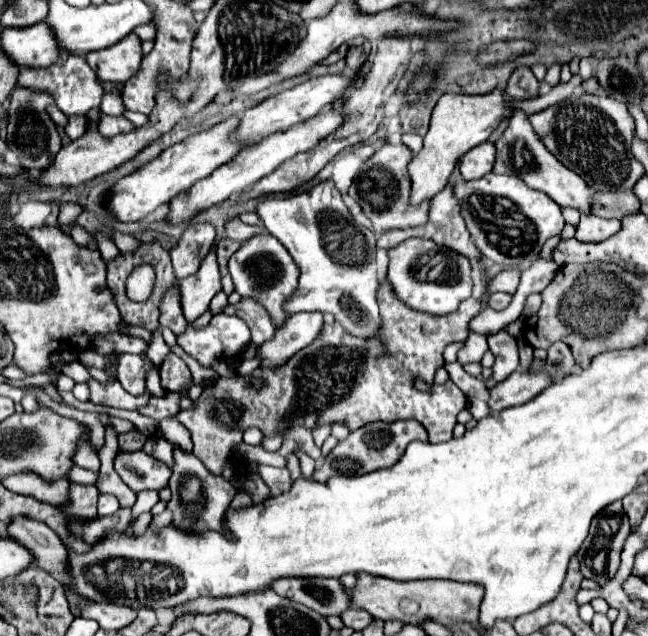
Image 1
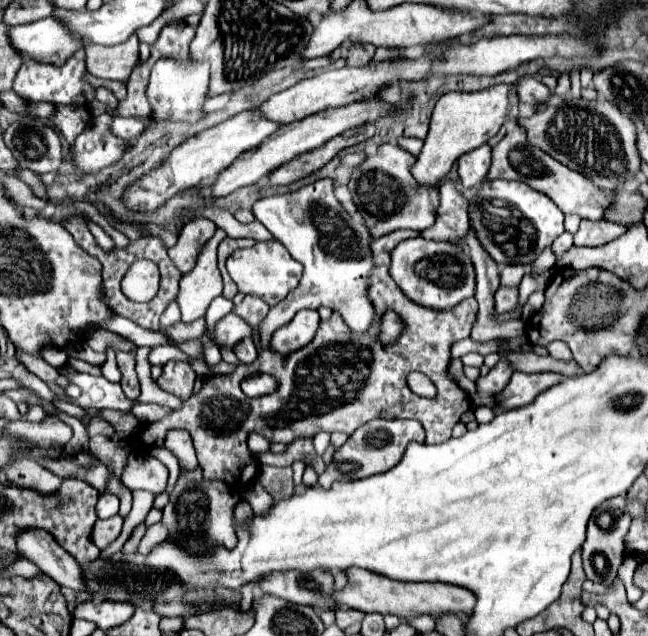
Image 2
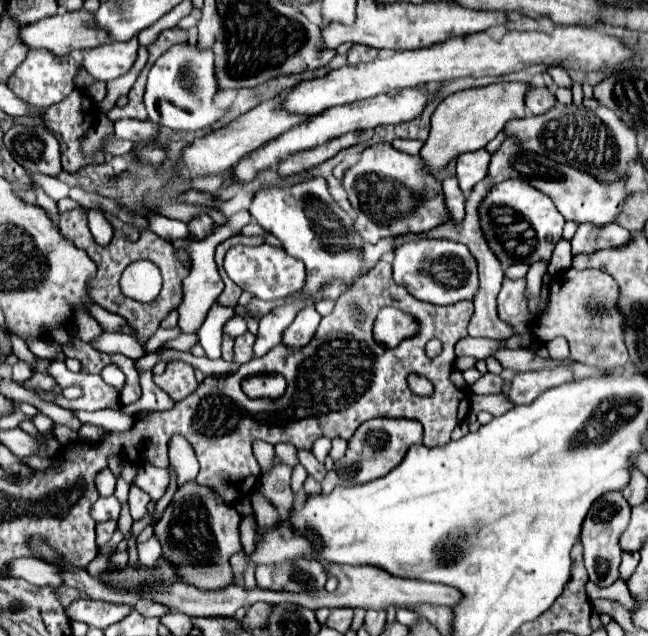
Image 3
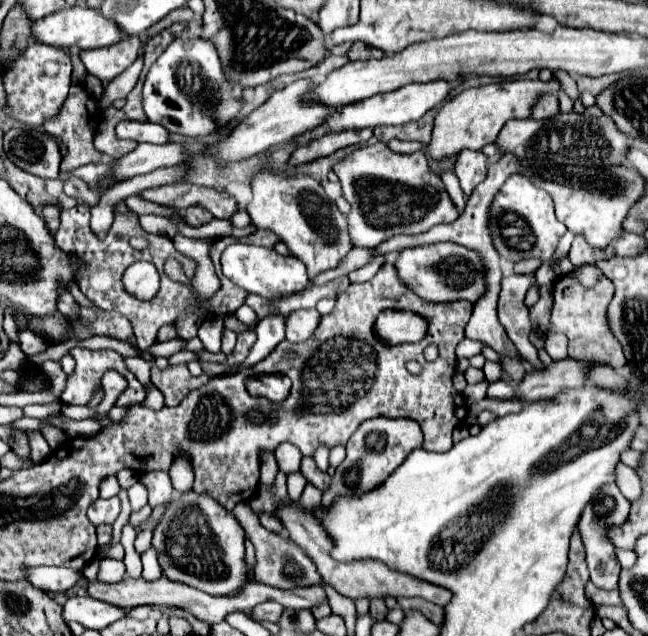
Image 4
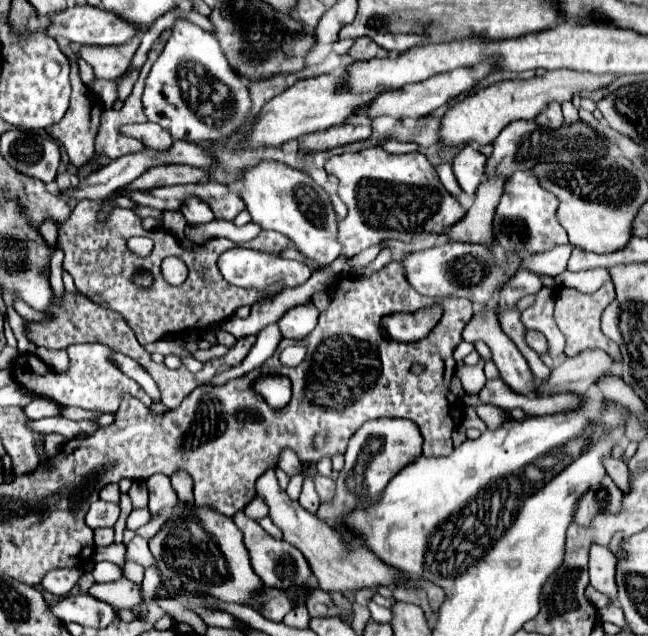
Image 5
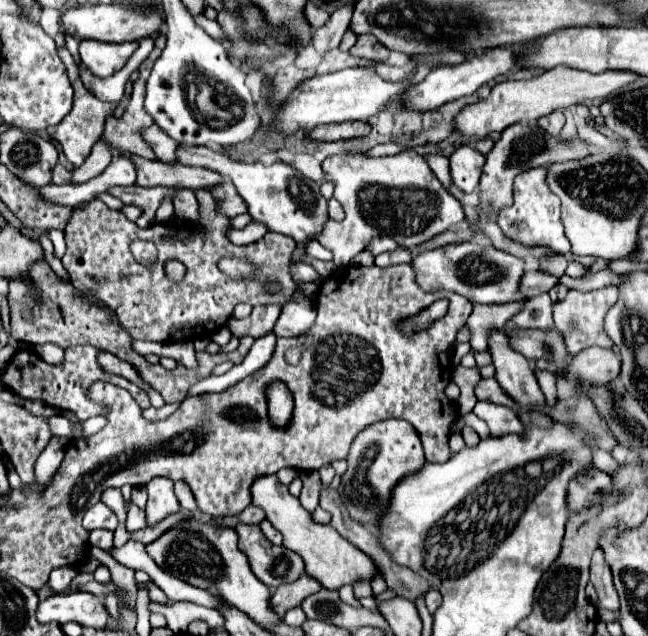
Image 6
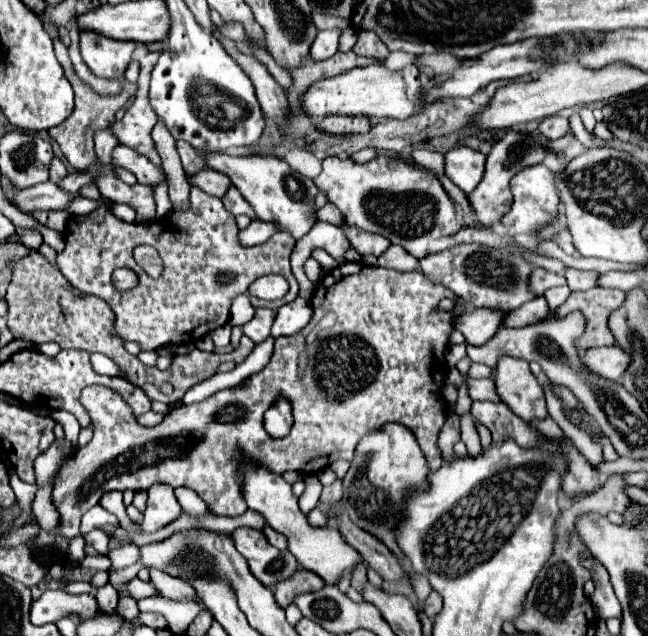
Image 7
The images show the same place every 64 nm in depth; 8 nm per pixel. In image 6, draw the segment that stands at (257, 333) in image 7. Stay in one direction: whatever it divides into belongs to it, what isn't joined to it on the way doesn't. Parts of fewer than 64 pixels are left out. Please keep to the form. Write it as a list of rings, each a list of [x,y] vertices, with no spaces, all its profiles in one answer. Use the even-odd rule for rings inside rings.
[[[254,306],[252,308],[252,314],[244,320],[238,320],[238,318],[230,318],[228,320],[228,328],[232,332],[232,336],[236,338],[242,338],[242,336],[252,336],[252,338],[258,338],[260,334],[268,334],[274,326],[274,322],[278,320],[278,312],[282,306]]]

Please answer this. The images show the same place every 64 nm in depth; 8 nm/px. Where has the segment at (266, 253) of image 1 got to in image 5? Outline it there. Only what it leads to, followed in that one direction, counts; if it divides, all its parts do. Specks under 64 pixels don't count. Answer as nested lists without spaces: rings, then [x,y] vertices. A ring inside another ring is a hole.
[[[232,248],[232,250],[224,252],[218,258],[218,268],[230,284],[242,286],[242,288],[254,288],[254,290],[260,290],[260,292],[268,292],[270,286],[282,286],[282,288],[300,286],[312,274],[312,268],[306,266],[304,262],[284,260],[280,256],[272,256],[272,254],[266,254],[266,252],[260,252],[260,250],[250,250],[250,248]]]

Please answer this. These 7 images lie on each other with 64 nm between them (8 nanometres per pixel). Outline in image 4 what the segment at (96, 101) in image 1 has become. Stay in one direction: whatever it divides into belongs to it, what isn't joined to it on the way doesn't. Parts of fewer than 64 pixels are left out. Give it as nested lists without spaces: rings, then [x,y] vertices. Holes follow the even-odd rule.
[[[32,42],[22,52],[22,56],[10,64],[8,72],[4,72],[4,88],[8,94],[6,114],[20,122],[40,126],[46,118],[52,118],[66,100],[70,90],[70,74],[72,62],[68,52],[40,42]]]

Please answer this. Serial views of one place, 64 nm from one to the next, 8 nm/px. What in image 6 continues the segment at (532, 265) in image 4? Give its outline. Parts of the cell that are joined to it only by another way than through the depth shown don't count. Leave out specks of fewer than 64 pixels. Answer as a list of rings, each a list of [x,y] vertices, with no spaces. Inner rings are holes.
[[[556,252],[556,254],[550,254],[550,256],[542,256],[540,258],[540,270],[552,272],[554,276],[562,276],[566,272],[570,256],[572,256],[572,252],[568,252],[568,254]]]

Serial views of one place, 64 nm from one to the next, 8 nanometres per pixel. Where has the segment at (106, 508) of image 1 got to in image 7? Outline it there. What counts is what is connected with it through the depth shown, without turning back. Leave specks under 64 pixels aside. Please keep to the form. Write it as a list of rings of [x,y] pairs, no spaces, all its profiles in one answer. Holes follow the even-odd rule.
[[[100,504],[94,506],[94,508],[90,508],[90,510],[82,516],[80,532],[86,534],[86,532],[96,530],[96,528],[100,528],[100,530],[104,530],[104,532],[108,532],[108,534],[112,534],[112,532],[118,528],[116,516],[110,514],[108,510],[104,510]]]

